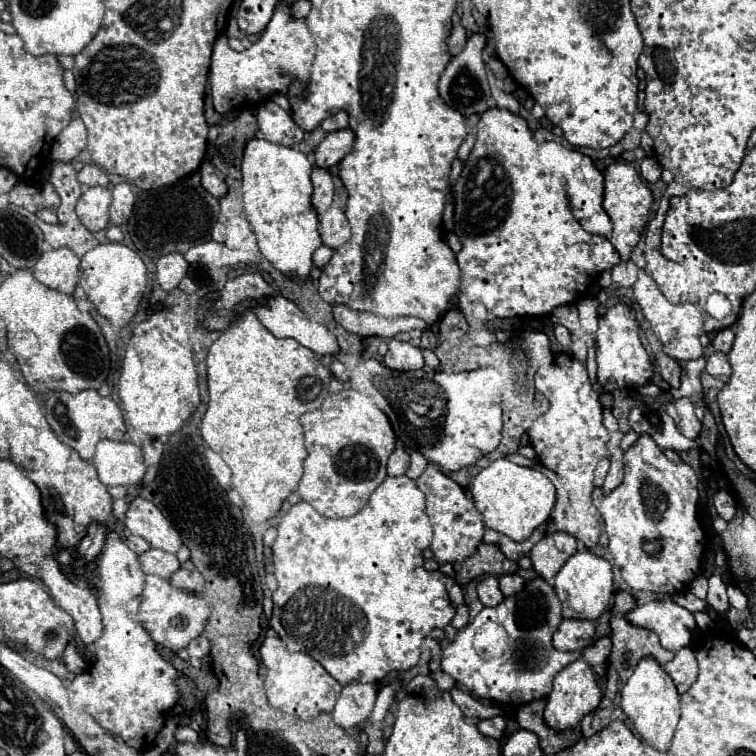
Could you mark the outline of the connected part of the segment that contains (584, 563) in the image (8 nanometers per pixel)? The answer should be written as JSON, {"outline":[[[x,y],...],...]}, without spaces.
{"outline":[[[589,551],[583,553],[575,553],[567,559],[567,563],[561,567],[561,571],[555,575],[553,579],[553,587],[555,593],[561,601],[561,613],[563,617],[571,617],[571,619],[599,619],[609,609],[611,601],[613,601],[613,573],[611,573],[611,565],[609,561],[605,561],[603,557],[597,557]]]}

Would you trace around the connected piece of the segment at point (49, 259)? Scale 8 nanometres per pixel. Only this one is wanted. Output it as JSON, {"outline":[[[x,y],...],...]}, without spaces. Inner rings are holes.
{"outline":[[[67,247],[51,249],[37,259],[37,263],[33,267],[33,275],[39,283],[43,283],[55,291],[71,295],[81,277],[80,261],[81,257],[75,255]]]}

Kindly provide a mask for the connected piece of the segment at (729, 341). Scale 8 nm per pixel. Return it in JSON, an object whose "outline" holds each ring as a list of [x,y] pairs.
{"outline":[[[721,329],[721,331],[717,331],[715,333],[715,337],[713,337],[713,347],[717,349],[717,351],[721,351],[721,353],[729,353],[729,349],[731,349],[731,345],[733,345],[733,329]]]}

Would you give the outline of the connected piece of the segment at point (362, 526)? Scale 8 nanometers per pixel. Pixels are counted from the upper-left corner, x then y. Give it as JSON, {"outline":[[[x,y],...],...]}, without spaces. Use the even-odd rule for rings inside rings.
{"outline":[[[401,475],[401,477],[387,477],[369,497],[367,505],[355,513],[353,517],[347,517],[347,519],[329,519],[329,517],[323,517],[319,515],[309,503],[305,503],[301,499],[301,495],[297,495],[297,489],[283,502],[281,507],[291,507],[285,517],[281,519],[277,531],[277,539],[273,543],[273,567],[275,567],[275,577],[279,581],[279,587],[277,591],[273,593],[273,615],[269,619],[271,623],[271,629],[283,639],[285,647],[289,651],[305,651],[307,655],[311,655],[315,661],[323,663],[325,671],[333,677],[333,679],[339,679],[341,685],[347,685],[351,681],[359,681],[359,683],[373,683],[383,679],[389,671],[407,671],[411,667],[417,665],[419,661],[419,653],[421,653],[421,643],[423,639],[435,629],[443,629],[445,625],[451,623],[453,615],[455,615],[455,607],[451,605],[449,597],[447,597],[447,589],[445,589],[445,581],[447,577],[443,577],[443,573],[431,573],[431,571],[425,571],[423,567],[423,549],[427,549],[431,545],[431,523],[425,515],[425,495],[419,491],[417,483],[413,479],[409,479],[407,475]],[[319,591],[323,591],[323,595],[339,595],[339,599],[351,599],[351,603],[343,603],[343,609],[341,609],[341,603],[315,603],[315,599],[319,599]]]}

